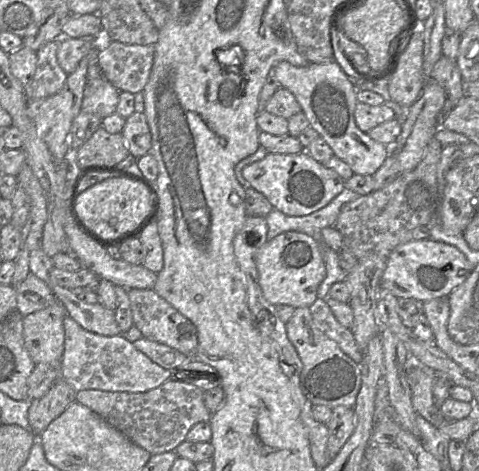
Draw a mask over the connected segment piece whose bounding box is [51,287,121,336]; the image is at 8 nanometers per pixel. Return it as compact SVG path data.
M51 287L51 289L56 300L63 305L66 315L85 330L103 336L121 334L115 320L114 310L107 309L99 303L88 304L83 302L68 288Z

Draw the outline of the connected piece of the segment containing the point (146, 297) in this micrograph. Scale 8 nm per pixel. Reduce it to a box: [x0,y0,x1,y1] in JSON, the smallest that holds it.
[127,288,198,357]

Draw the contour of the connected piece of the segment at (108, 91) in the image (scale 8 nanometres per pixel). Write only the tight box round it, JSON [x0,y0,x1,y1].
[81,78,118,119]

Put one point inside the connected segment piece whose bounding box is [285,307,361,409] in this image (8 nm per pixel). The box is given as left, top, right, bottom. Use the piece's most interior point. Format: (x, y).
(329, 377)

